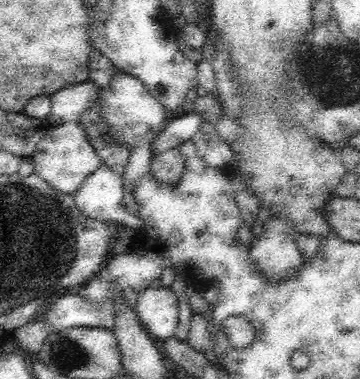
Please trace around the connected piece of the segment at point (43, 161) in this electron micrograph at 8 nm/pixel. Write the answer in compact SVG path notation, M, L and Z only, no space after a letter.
M67 122L45 130L43 138L36 144L34 153L28 159L35 164L33 174L63 194L77 192L87 176L102 166L102 160L97 156L79 122Z

